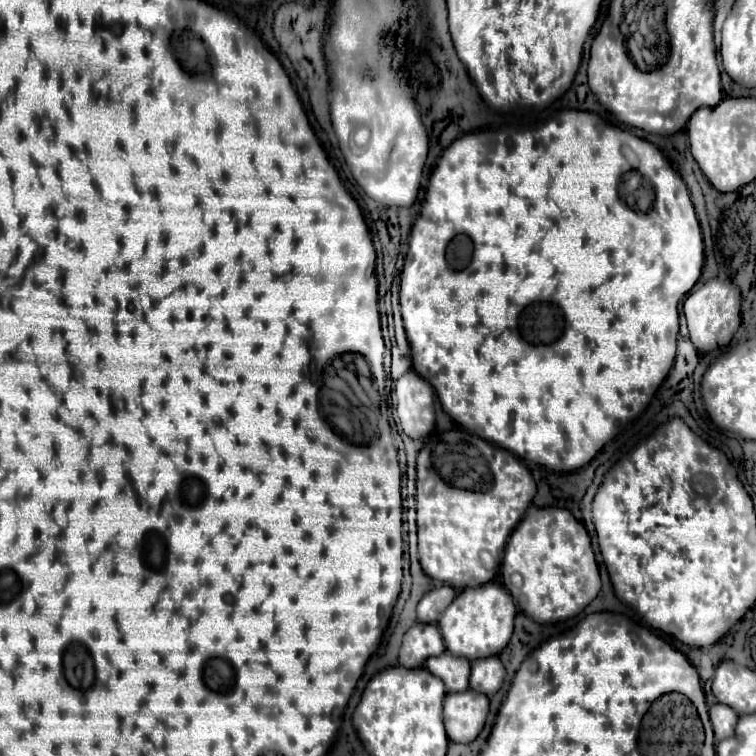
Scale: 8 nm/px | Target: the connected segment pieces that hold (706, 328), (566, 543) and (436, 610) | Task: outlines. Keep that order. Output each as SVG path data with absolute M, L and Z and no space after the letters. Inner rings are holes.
M711 279L701 289L691 293L683 305L683 313L687 317L689 339L693 347L701 353L709 353L717 347L725 347L731 343L735 331L741 325L741 293L733 283Z
M531 507L509 537L505 557L501 563L501 577L511 591L515 605L537 623L557 623L579 615L601 591L599 567L591 549L591 539L581 521L561 507ZM511 573L523 577L521 587L511 585Z
M449 585L437 587L433 591L429 591L417 605L417 617L421 623L437 623L439 615L451 605L451 601L455 599L457 591Z

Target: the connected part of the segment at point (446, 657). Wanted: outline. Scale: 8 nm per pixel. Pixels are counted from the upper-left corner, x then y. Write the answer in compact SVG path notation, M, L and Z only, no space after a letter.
M449 651L427 659L427 669L445 683L447 693L469 689L471 663L463 657L455 657Z

